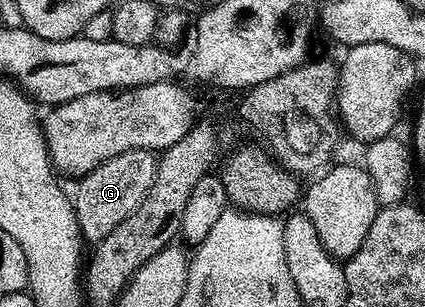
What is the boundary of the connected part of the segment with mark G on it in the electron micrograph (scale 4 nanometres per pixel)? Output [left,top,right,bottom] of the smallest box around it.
[72,149,157,243]

